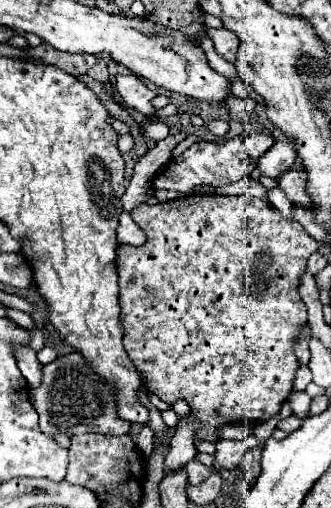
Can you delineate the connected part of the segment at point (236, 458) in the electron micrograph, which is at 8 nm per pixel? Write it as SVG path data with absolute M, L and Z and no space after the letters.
M219 440L213 466L217 470L233 470L243 464L243 454L247 446L243 440Z

